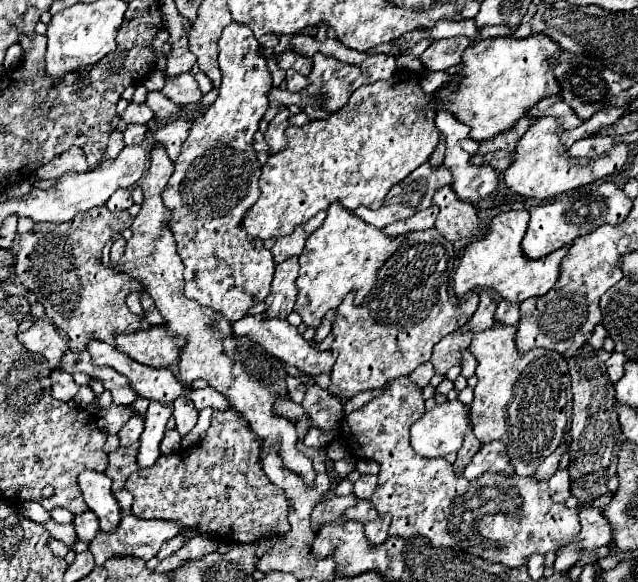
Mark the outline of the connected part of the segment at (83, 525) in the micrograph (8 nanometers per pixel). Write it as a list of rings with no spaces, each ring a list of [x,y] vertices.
[[[87,509],[87,511],[79,513],[79,515],[75,515],[75,519],[73,519],[73,527],[75,527],[77,539],[89,543],[89,541],[93,541],[95,533],[99,531],[99,521],[97,521],[95,513]]]

